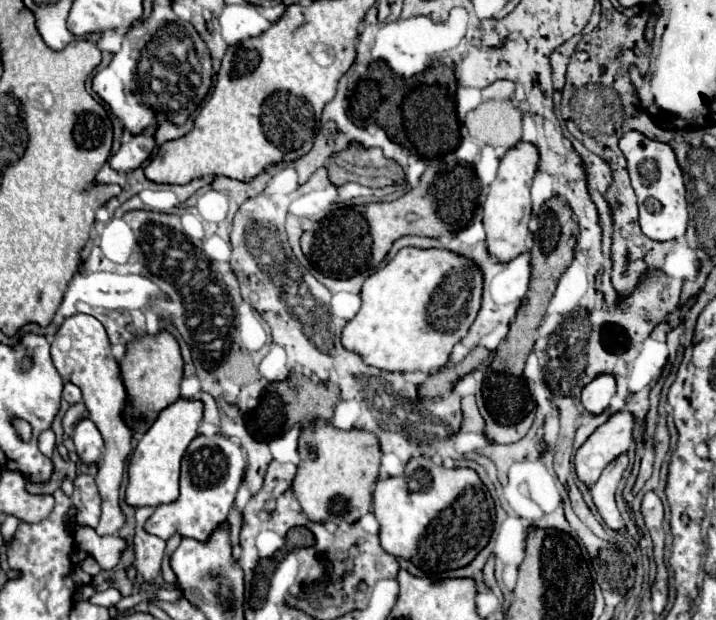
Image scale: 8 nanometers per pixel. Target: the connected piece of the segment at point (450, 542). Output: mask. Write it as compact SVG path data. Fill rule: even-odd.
M412 457L406 465L406 473L404 475L398 475L398 477L388 477L388 479L382 479L376 483L374 487L374 507L372 507L378 523L380 523L380 545L390 553L390 555L396 555L396 557L402 557L402 559L410 559L414 565L418 565L428 577L440 577L444 571L448 569L456 569L456 567L462 567L462 565L468 565L468 561L472 561L472 557L476 557L476 553L480 549L484 549L484 545L488 543L490 535L492 535L492 527L494 527L494 501L486 489L486 485L480 481L478 473L470 467L452 467L452 469L446 469L444 465L438 465L434 463L430 457Z

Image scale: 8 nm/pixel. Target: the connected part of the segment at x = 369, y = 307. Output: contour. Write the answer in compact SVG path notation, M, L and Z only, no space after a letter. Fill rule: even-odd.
M404 247L362 287L362 307L342 331L342 345L382 371L440 371L482 305L482 269L448 249Z

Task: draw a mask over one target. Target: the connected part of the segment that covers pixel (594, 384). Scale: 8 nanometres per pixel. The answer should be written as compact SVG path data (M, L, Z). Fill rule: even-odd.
M600 373L582 389L582 403L586 411L590 411L592 415L598 415L610 405L610 399L614 393L616 393L614 375Z

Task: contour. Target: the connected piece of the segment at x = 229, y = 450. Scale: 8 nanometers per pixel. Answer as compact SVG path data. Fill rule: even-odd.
M198 435L196 439L192 439L192 443L186 449L186 455L182 457L180 497L172 503L158 505L154 515L146 521L144 531L160 539L168 539L174 533L180 533L182 537L206 541L212 529L216 529L216 525L220 525L228 517L244 469L246 455L238 443L222 435Z

